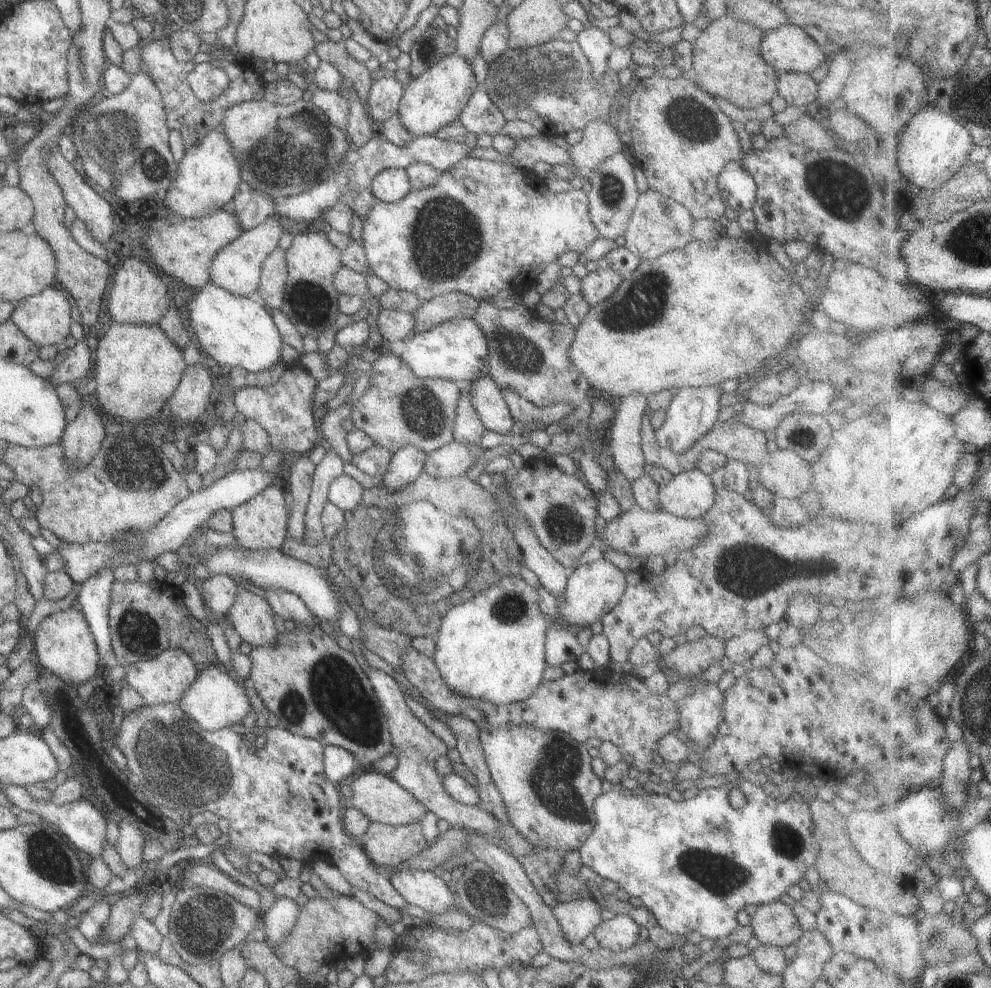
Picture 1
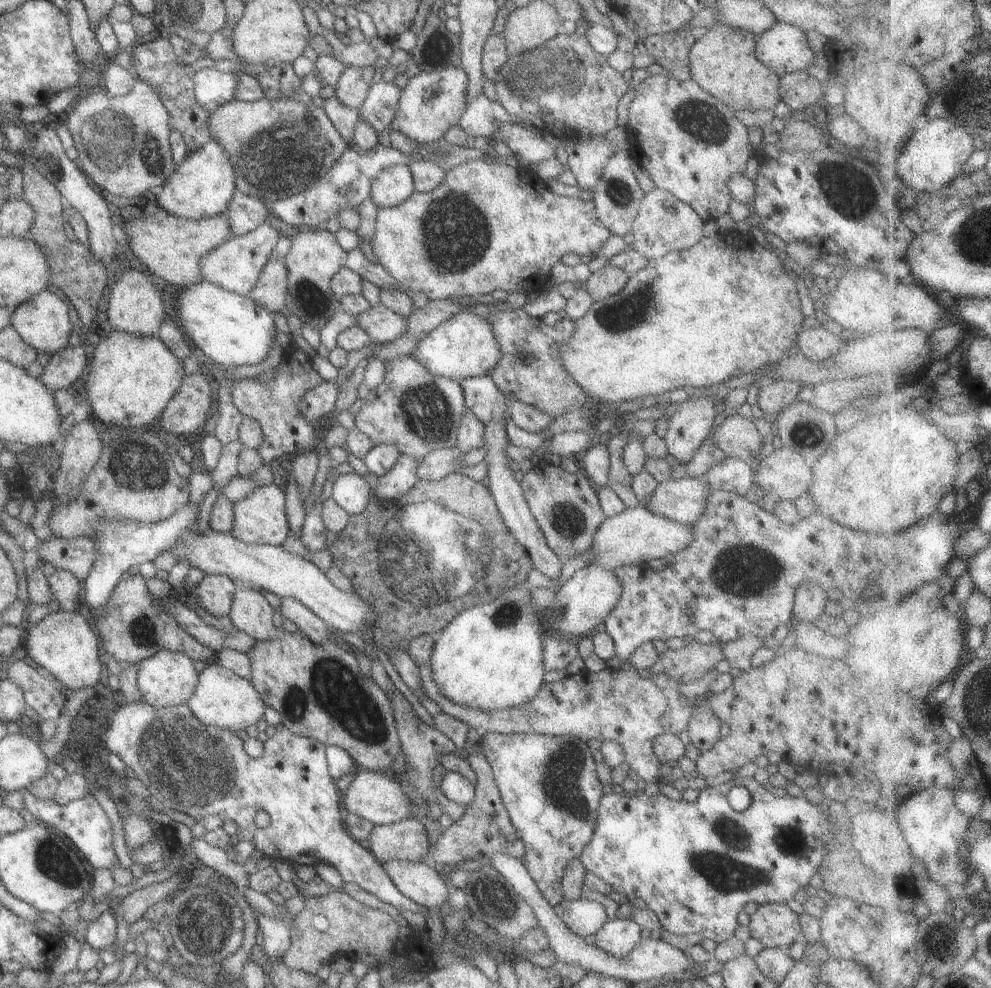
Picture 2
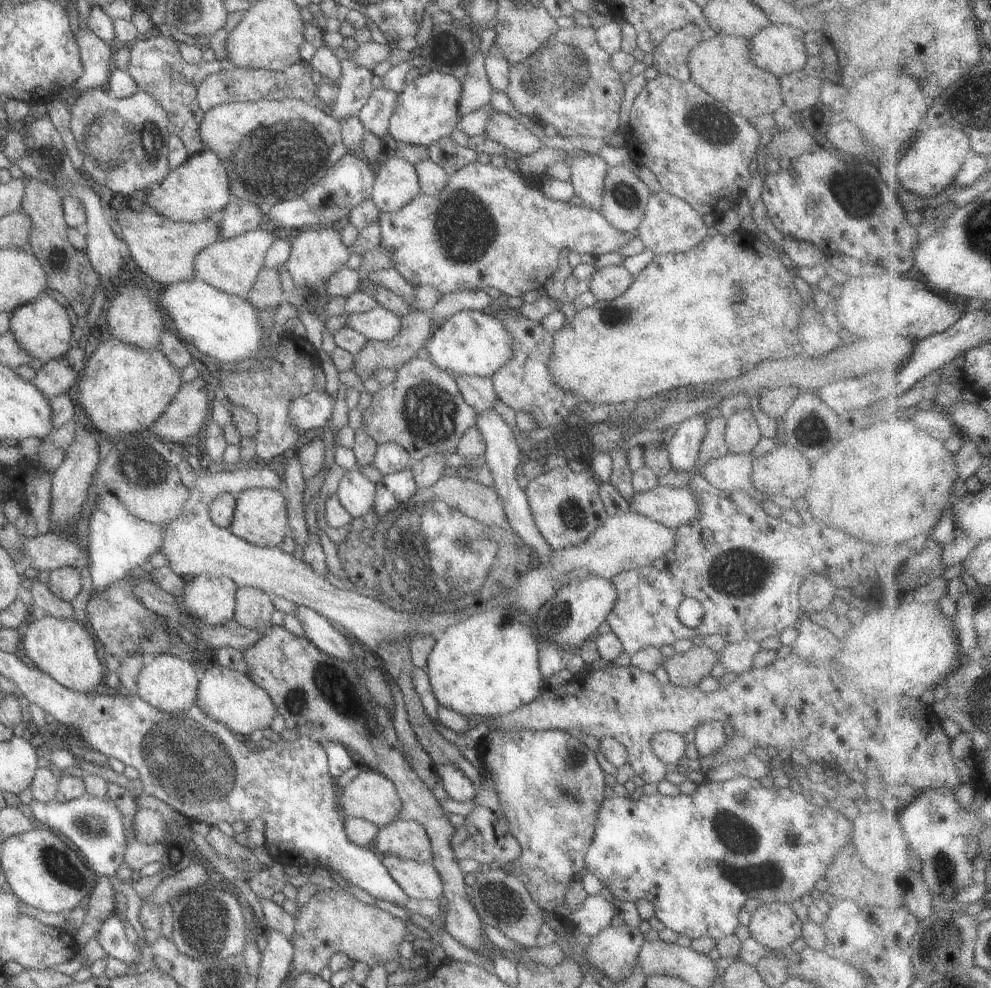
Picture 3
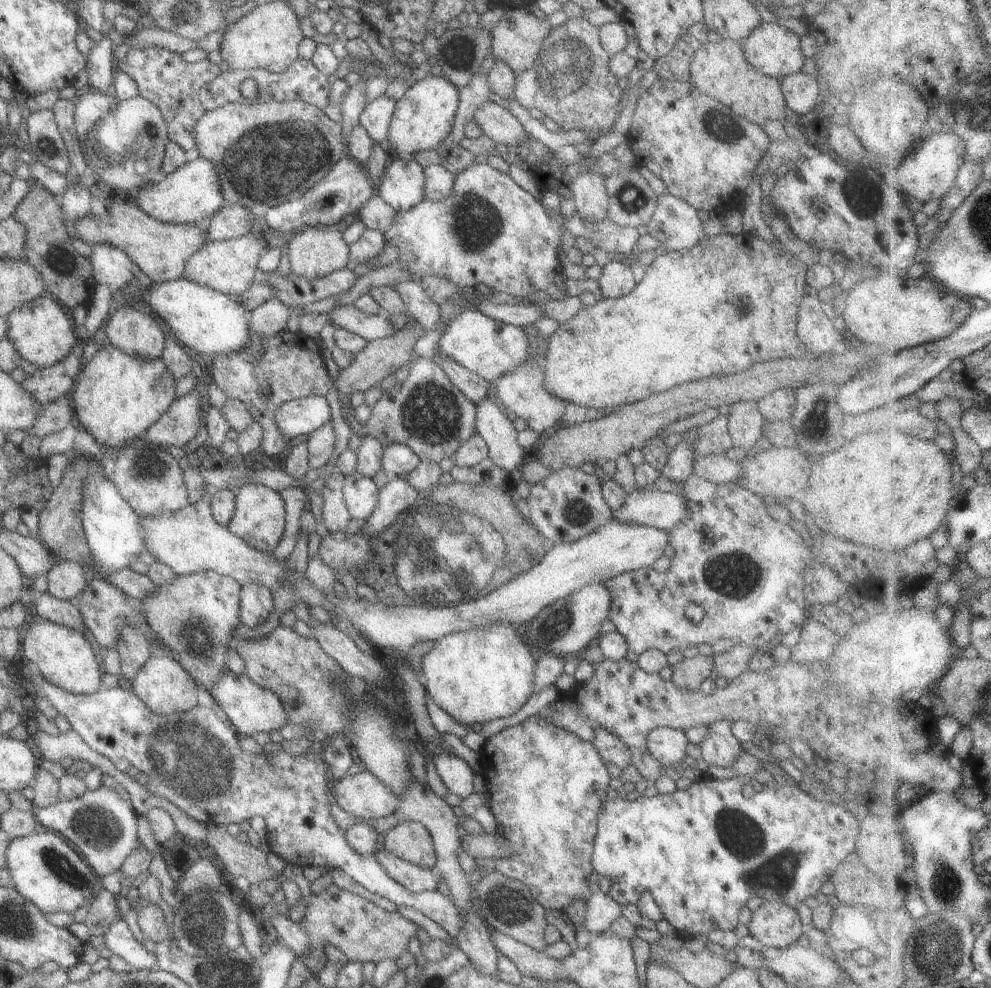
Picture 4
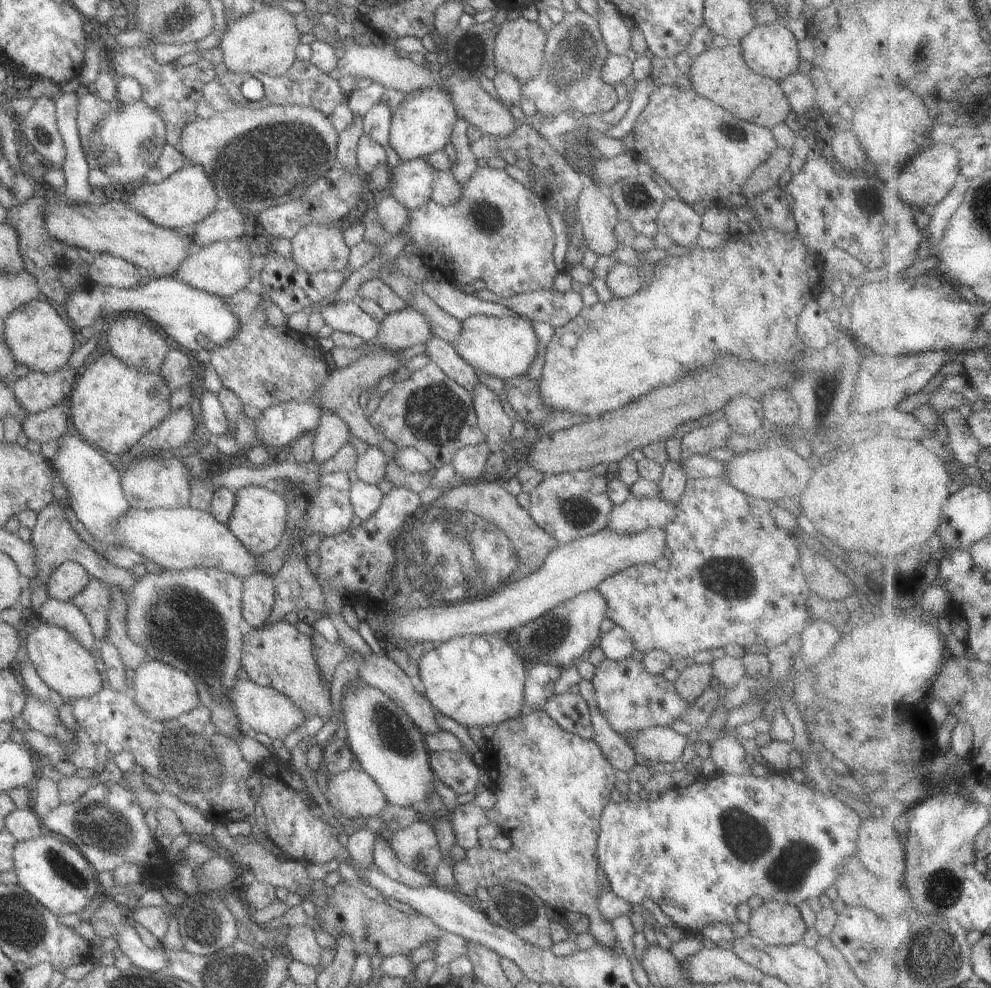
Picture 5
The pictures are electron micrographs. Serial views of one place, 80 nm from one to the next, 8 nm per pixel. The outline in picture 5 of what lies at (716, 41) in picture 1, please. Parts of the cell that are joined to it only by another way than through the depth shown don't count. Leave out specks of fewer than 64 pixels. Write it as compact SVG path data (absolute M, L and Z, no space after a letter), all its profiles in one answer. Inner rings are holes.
M738 44L719 48L712 46L699 52L689 66L688 78L693 92L717 104L732 116L769 129L780 122L794 122L778 82L755 74L743 61Z

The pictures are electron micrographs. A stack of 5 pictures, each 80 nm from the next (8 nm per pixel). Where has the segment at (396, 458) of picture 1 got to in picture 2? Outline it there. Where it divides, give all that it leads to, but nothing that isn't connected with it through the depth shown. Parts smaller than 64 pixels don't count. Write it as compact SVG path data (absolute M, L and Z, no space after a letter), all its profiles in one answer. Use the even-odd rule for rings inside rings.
M400 454L396 463L378 477L375 487L372 488L375 499L383 502L396 501L417 482L416 462L409 455Z

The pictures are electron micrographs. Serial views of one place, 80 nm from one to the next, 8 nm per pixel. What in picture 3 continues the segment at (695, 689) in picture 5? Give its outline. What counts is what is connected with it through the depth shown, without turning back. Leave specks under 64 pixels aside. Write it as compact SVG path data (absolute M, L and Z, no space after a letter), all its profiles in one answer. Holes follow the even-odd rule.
M692 645L684 653L675 653L669 658L665 658L659 666L662 666L668 675L669 683L679 687L696 687L703 679L709 676L711 669L718 662L718 653L709 650L705 646Z

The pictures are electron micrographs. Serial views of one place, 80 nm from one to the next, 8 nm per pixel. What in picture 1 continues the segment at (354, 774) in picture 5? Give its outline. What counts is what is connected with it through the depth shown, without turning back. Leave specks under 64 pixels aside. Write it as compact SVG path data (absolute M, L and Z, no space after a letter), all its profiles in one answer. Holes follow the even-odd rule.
M362 769L344 790L343 807L352 807L362 812L371 823L404 825L421 820L424 808L411 796L407 789L399 786L388 774Z

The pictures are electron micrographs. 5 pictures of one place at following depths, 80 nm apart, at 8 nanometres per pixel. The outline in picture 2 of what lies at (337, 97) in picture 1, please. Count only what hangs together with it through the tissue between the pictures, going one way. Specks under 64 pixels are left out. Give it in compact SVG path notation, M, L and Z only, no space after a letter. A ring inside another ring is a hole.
M326 90L322 95L324 99L322 109L324 113L333 123L339 136L347 144L351 145L354 126L358 121L358 109L347 108L345 105L339 104L339 101L331 94L330 90Z

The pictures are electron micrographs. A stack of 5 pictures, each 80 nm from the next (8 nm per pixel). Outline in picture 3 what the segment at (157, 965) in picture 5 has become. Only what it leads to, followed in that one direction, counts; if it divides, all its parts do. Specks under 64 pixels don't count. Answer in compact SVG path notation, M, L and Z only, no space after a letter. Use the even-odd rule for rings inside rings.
M116 916L105 918L93 938L101 946L106 957L125 962L132 970L139 969L140 950L127 942L124 924Z

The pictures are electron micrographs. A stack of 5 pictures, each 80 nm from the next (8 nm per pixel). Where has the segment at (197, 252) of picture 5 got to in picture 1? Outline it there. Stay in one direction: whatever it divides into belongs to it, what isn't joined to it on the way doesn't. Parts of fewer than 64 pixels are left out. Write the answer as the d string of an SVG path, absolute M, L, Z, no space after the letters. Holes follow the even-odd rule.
M273 215L261 224L241 231L236 239L222 246L208 264L208 282L234 295L253 297L258 285L260 266L267 255L278 246L282 235L281 226Z

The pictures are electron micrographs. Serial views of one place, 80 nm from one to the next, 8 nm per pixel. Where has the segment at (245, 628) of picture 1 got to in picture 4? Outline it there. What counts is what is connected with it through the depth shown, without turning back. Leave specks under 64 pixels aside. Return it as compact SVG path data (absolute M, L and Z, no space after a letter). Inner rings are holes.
M247 582L239 588L237 618L246 628L263 624L272 610L272 593L267 586Z

